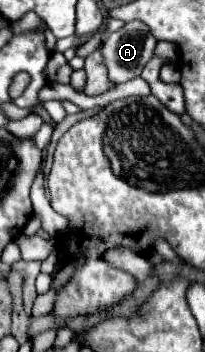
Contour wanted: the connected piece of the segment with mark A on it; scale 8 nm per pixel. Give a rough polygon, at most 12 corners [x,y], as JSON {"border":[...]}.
{"border":[[125,23],[103,43],[109,79],[139,77],[155,55],[145,23]]}

